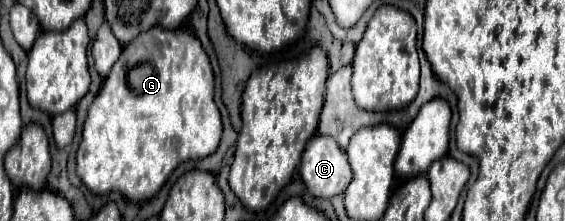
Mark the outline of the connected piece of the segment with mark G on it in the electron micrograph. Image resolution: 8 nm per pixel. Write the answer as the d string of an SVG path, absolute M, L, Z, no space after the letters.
M154 26L122 50L114 70L94 98L76 154L76 174L94 194L122 192L132 202L152 200L178 164L214 154L220 136L222 120L214 104L214 74L200 40L188 28L166 30Z

